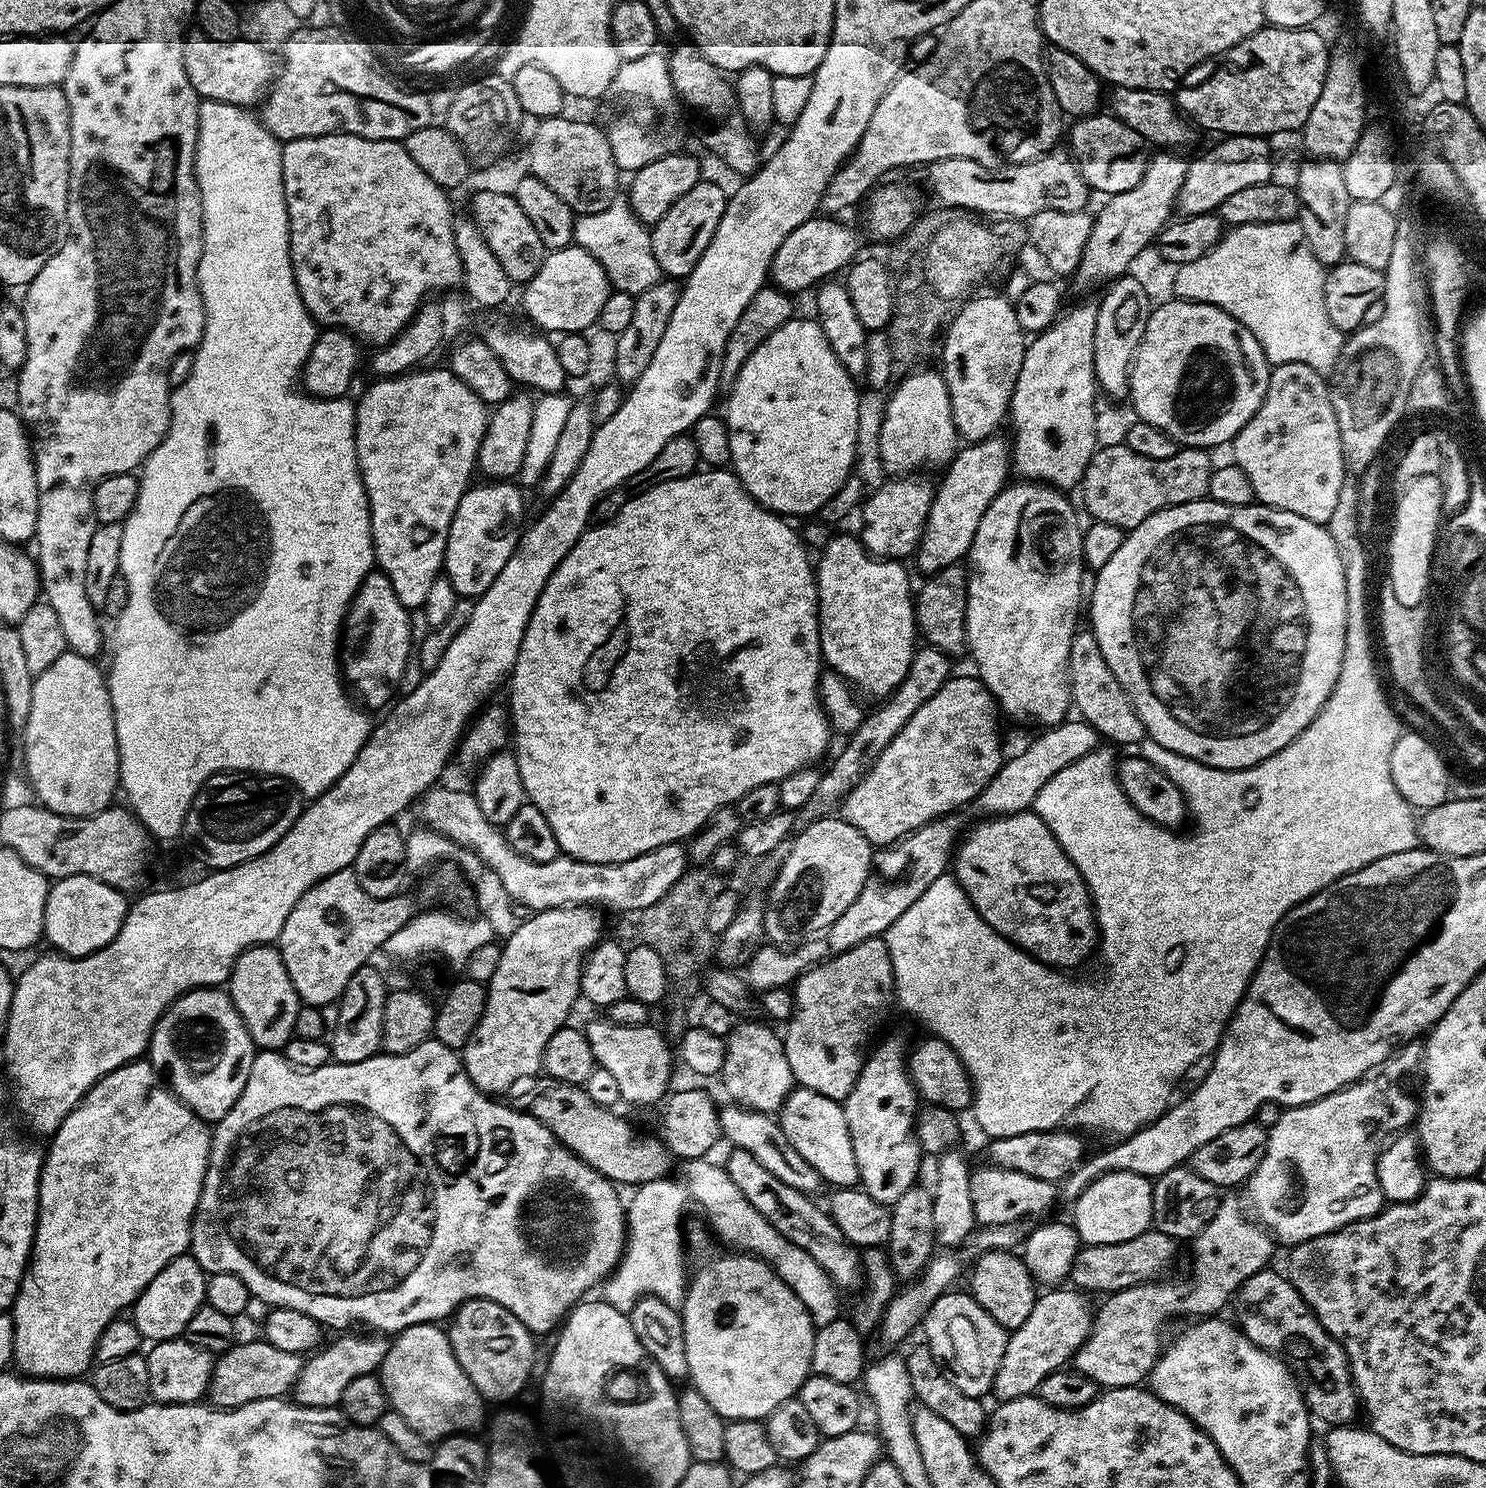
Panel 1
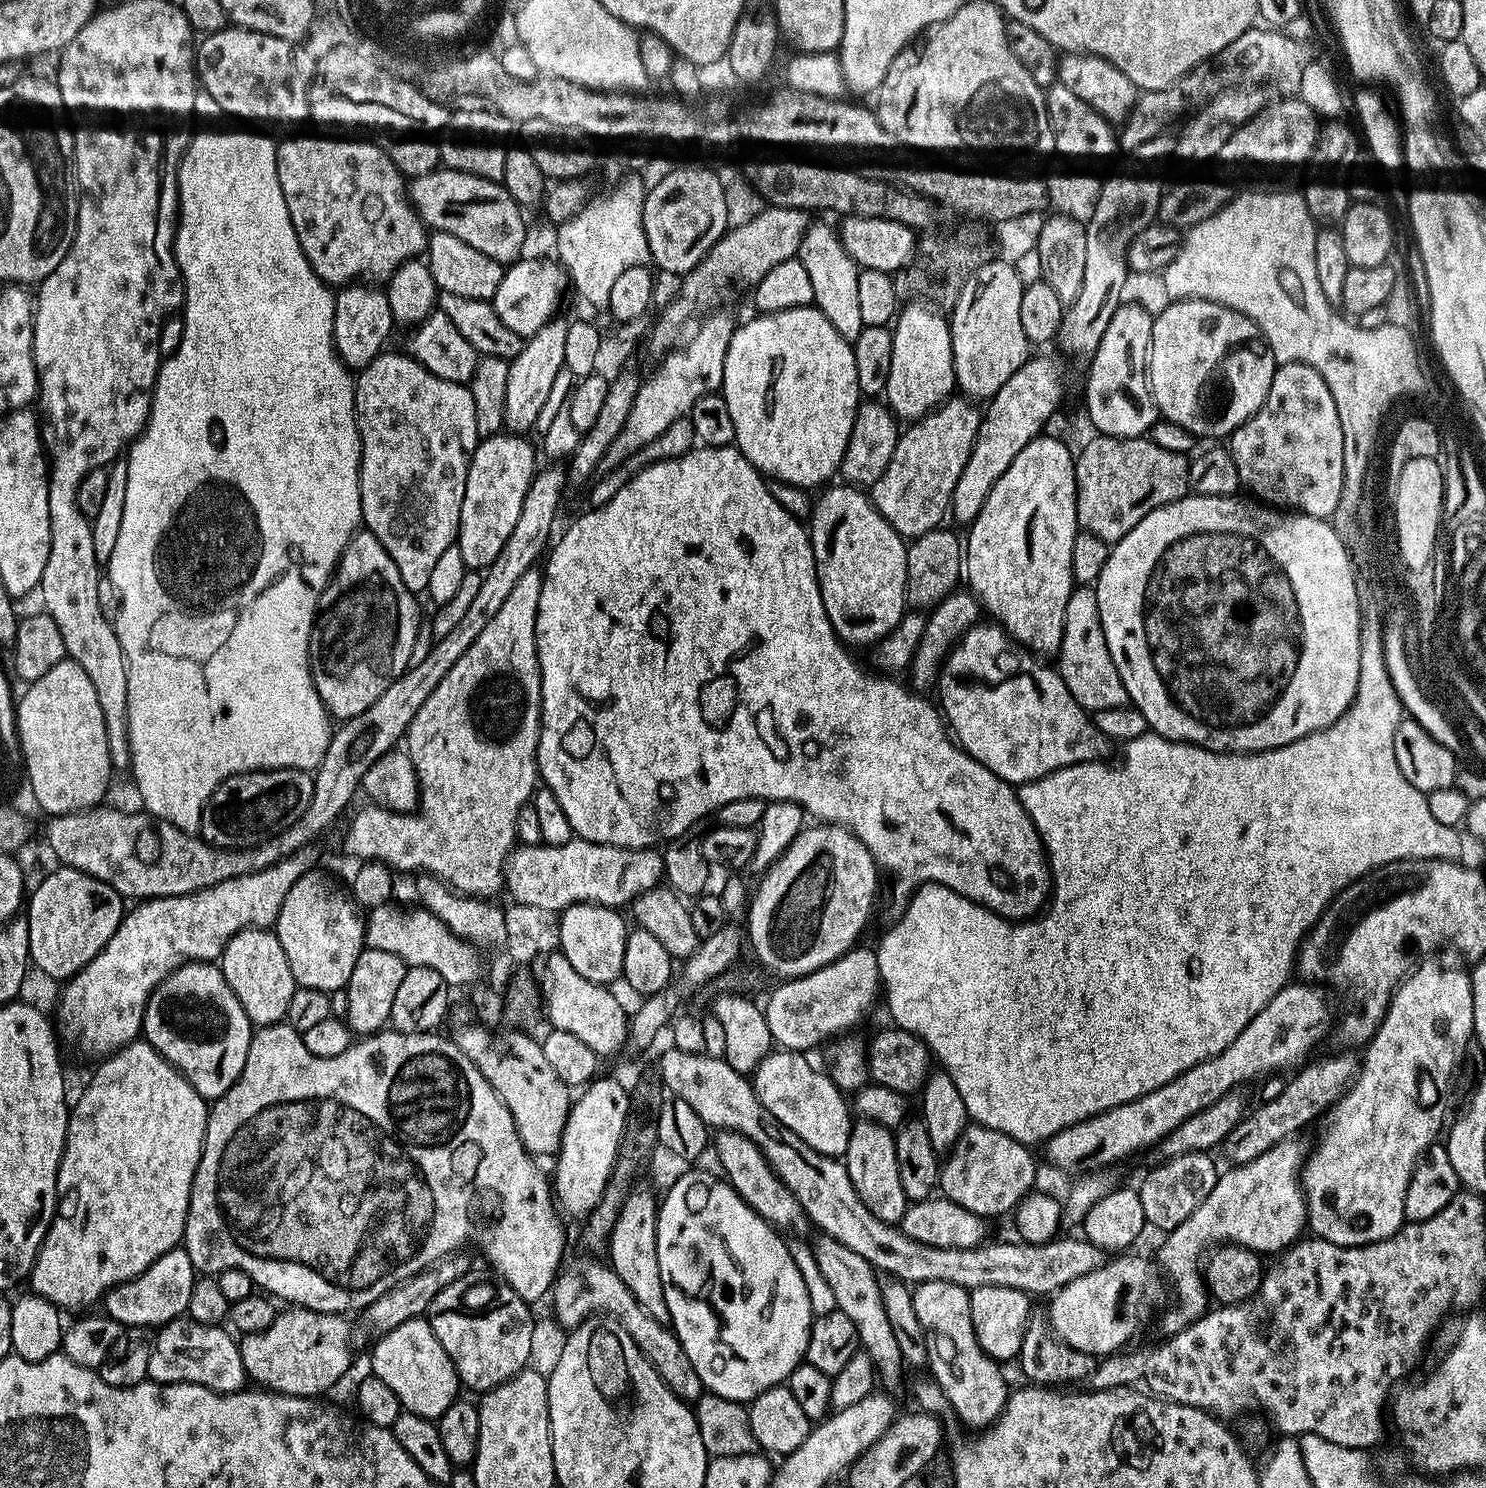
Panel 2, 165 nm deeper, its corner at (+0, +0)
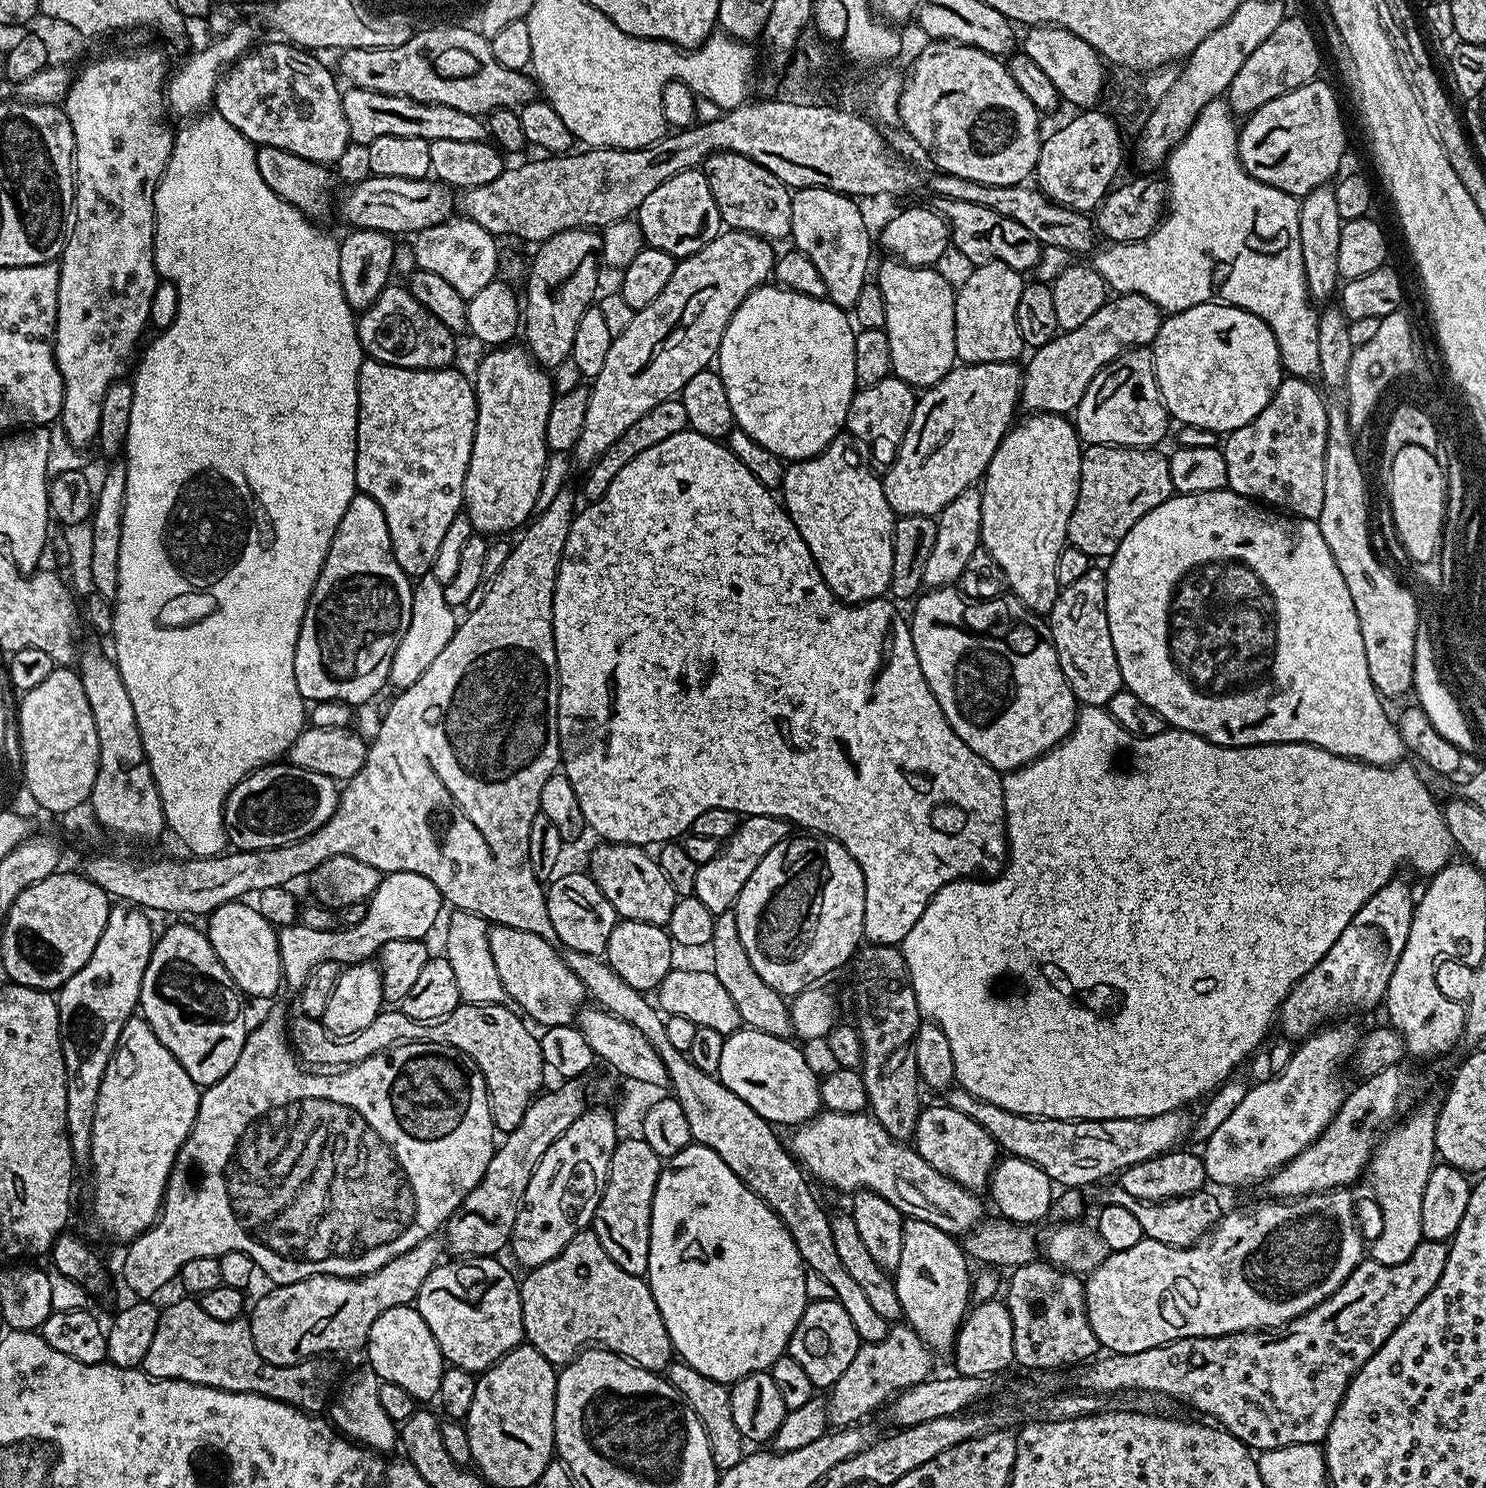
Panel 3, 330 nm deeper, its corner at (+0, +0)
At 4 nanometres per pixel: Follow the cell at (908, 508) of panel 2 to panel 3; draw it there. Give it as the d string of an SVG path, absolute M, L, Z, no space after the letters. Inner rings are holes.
M1007 360L1006 362L982 362L981 364L966 364L961 363L959 366L953 367L951 372L946 373L941 380L937 382L937 384L933 384L931 388L927 389L917 399L916 402L916 409L914 410L914 418L910 418L910 426L906 430L906 434L902 438L902 442L900 443L900 449L898 450L898 454L896 455L896 461L892 464L887 465L886 471L888 473L883 473L882 476L882 483L884 486L884 493L886 494L886 502L892 508L893 513L897 517L902 516L930 516L930 517L937 517L940 515L940 511L943 510L950 502L954 502L954 498L958 498L958 494L962 494L962 490L966 490L967 488L973 487L983 477L984 473L988 471L988 463L990 462L990 458L994 458L994 454L998 450L998 446L1002 442L1002 438L1007 434L1009 428L1013 427L1014 419L1012 420L1012 415L1015 414L1016 408L1018 409L1018 405L1020 404L1020 391L1022 390L1022 382L1024 381L1024 374L1019 363Z

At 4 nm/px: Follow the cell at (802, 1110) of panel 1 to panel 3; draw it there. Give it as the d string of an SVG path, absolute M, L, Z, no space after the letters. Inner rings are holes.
M744 1026L740 1031L725 1036L722 1046L719 1080L773 1126L806 1124L822 1108L818 1072L808 1065L807 1058L792 1042L791 1039L762 1034Z

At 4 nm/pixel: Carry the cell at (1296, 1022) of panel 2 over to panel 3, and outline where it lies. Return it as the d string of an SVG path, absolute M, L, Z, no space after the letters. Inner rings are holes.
M1401 878L1388 881L1378 894L1367 902L1350 918L1350 926L1342 930L1338 942L1290 990L1290 994L1280 1003L1278 1028L1285 1037L1299 1042L1312 1035L1321 1026L1339 1021L1347 1012L1359 1008L1379 1005L1388 994L1390 978L1402 950L1406 950L1406 938L1410 938L1410 922L1414 907L1414 892Z

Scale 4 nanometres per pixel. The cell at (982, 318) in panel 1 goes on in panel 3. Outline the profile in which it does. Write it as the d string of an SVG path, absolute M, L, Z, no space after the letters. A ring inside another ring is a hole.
M1002 261L976 266L966 284L956 292L956 359L966 364L1016 362L1026 345L1018 334L1018 298L1026 280Z

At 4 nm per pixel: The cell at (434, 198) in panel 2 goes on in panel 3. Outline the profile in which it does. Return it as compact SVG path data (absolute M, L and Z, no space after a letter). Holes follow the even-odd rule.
M371 174L365 175L365 177L365 180L358 181L353 188L346 189L344 197L340 200L340 216L346 223L352 224L348 226L351 226L353 229L369 228L370 230L378 230L379 232L387 232L389 234L397 234L396 232L415 234L426 230L430 226L440 224L453 215L453 189L444 183L440 183L435 178L415 180L414 178L380 177Z

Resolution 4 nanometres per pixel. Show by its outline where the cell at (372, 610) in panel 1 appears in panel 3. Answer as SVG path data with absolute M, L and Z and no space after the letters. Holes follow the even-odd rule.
M357 494L350 502L350 506L346 506L346 514L342 514L342 522L338 522L338 530L330 542L330 550L326 554L324 565L308 599L308 605L304 611L304 621L298 634L296 653L294 654L294 678L298 682L300 696L305 702L336 700L340 704L357 706L356 704L366 703L371 696L378 695L383 688L386 688L388 675L390 674L390 662L394 658L394 650L398 650L398 642L402 642L402 634L406 634L406 626L410 626L412 589L413 581L401 570L392 553L390 530L386 526L386 514L382 514L382 506L378 506L378 502L374 502L374 498Z

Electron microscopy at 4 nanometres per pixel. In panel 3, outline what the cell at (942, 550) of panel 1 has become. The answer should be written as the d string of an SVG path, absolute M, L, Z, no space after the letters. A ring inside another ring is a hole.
M1134 290L1113 295L1104 304L1069 332L1061 331L1046 346L1031 353L1028 365L1023 365L1024 381L1020 391L1020 404L1028 407L1029 413L1054 412L1068 414L1082 402L1086 386L1106 367L1111 360L1120 357L1120 353L1129 348L1151 345L1160 329L1162 310L1152 297L1143 296Z

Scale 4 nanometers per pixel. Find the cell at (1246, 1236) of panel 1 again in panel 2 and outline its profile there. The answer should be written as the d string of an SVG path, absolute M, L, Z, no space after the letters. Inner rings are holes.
M1296 1138L1283 1140L1266 1150L1266 1154L1254 1158L1254 1162L1229 1167L1229 1172L1221 1171L1214 1190L1202 1198L1202 1206L1198 1206L1182 1226L1163 1237L1158 1264L1164 1272L1168 1271L1172 1288L1176 1291L1172 1309L1160 1320L1165 1337L1193 1324L1209 1307L1210 1296L1201 1264L1207 1244L1216 1246L1221 1242L1231 1242L1257 1254L1280 1254L1301 1239L1303 1232L1300 1231L1305 1231L1308 1222L1308 1201L1302 1187L1306 1148L1298 1141Z

